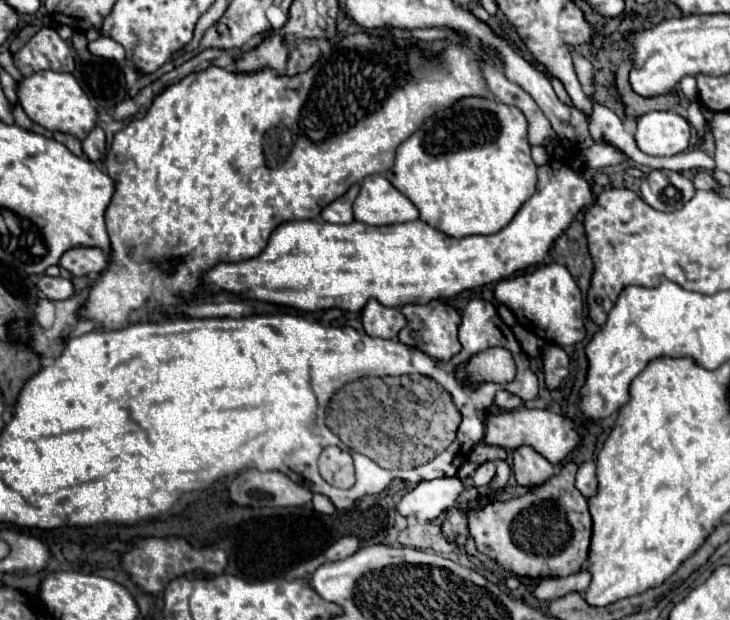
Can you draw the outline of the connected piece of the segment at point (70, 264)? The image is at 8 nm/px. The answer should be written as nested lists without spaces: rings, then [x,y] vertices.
[[[76,246],[70,248],[62,254],[60,266],[66,268],[74,276],[84,276],[84,274],[100,274],[108,266],[108,256],[100,248],[86,248],[86,246]]]

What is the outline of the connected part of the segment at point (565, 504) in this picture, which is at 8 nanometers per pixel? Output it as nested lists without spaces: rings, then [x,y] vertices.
[[[566,462],[560,474],[530,494],[508,502],[492,502],[478,512],[470,512],[468,528],[476,548],[518,576],[546,578],[578,572],[588,560],[592,518],[588,500],[574,486],[576,470],[578,466],[574,462]]]

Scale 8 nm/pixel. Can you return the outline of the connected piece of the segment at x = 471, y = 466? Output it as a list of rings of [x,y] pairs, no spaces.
[[[484,442],[476,444],[470,456],[468,456],[468,460],[466,460],[462,468],[460,468],[458,476],[460,476],[460,478],[472,476],[475,470],[481,464],[484,464],[484,462],[488,462],[488,460],[492,460],[492,462],[496,462],[496,460],[506,460],[506,450],[502,450],[500,446],[488,446],[488,444],[484,444]]]

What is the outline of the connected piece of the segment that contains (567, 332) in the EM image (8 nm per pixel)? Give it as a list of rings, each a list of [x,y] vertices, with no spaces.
[[[548,264],[534,270],[532,274],[520,274],[496,284],[494,296],[498,302],[506,304],[518,322],[542,340],[558,346],[570,346],[584,338],[586,330],[582,324],[582,294],[574,278],[562,264]]]

